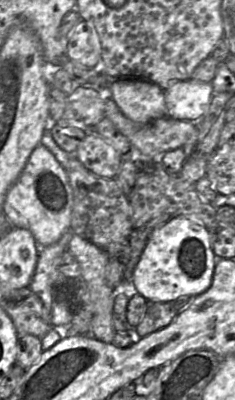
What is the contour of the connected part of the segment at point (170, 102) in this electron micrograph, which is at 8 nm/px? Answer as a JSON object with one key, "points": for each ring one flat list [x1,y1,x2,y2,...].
{"points":[[176,81,165,90,167,116,199,122,207,113,214,94,211,82]]}

